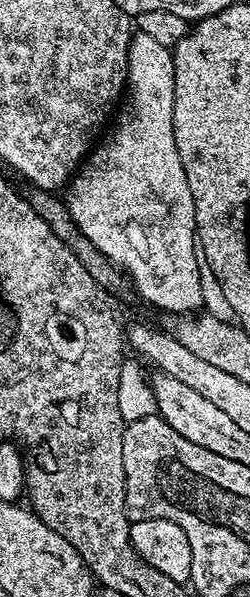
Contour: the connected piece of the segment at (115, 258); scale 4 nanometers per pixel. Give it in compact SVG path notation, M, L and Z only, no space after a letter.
M136 30L132 34L131 43L127 46L125 68L127 100L119 116L118 111L114 116L115 128L111 136L103 144L100 142L76 170L66 188L65 202L79 232L106 257L108 264L114 265L125 275L127 271L136 293L149 306L167 311L163 313L195 313L204 306L200 279L201 255L197 250L193 193L189 193L189 181L185 181L185 169L173 137L171 53L172 48L145 37L145 33Z

